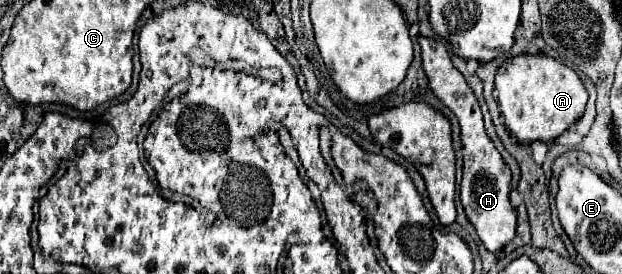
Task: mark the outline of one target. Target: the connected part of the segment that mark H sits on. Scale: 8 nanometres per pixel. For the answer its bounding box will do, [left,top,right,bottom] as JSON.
[419,36,517,252]

